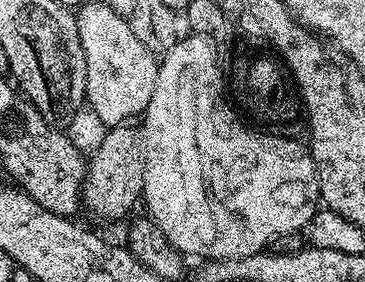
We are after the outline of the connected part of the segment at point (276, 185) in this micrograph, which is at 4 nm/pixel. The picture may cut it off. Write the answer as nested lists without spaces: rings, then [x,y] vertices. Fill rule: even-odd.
[[[195,34],[181,35],[180,41],[159,61],[158,78],[154,82],[154,94],[142,117],[142,135],[144,137],[144,194],[143,207],[148,207],[147,215],[156,224],[157,229],[174,247],[183,252],[185,257],[204,256],[208,260],[233,260],[239,256],[249,256],[255,252],[265,251],[272,241],[280,236],[294,234],[307,229],[312,215],[318,211],[321,203],[320,183],[316,173],[316,163],[311,151],[288,136],[263,136],[260,132],[251,132],[238,117],[232,113],[230,105],[224,101],[226,80],[220,77],[220,64],[216,61],[218,48],[211,38]]]

